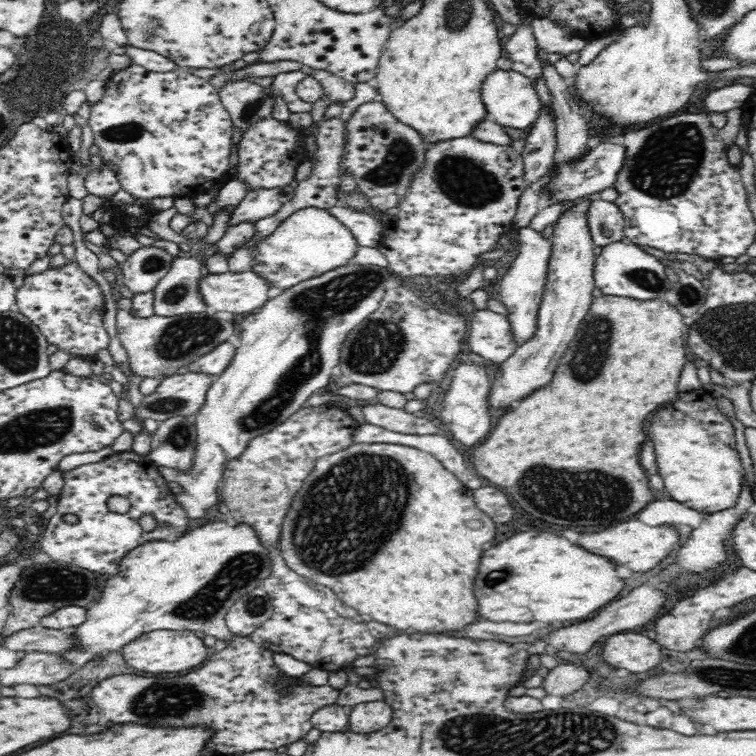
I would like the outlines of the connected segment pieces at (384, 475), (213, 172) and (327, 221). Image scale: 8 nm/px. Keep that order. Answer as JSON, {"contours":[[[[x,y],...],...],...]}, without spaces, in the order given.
{"contours":[[[[352,443],[348,448],[324,455],[315,460],[311,473],[302,481],[301,487],[294,493],[290,510],[284,516],[281,536],[279,537],[279,552],[290,571],[299,576],[316,581],[332,589],[340,600],[358,611],[366,619],[378,620],[391,624],[398,629],[415,628],[417,632],[442,632],[444,628],[464,628],[468,622],[476,620],[474,608],[476,600],[472,596],[472,580],[476,576],[478,560],[484,548],[490,548],[490,542],[496,534],[495,522],[488,515],[476,508],[472,490],[464,486],[458,477],[440,463],[428,452],[412,446],[386,443]]],[[[138,65],[115,71],[106,81],[104,98],[89,107],[87,125],[93,134],[93,144],[104,165],[114,168],[114,176],[121,189],[135,200],[152,201],[154,198],[184,198],[193,200],[227,178],[232,156],[230,113],[221,102],[219,89],[186,69],[157,73],[148,72]]],[[[309,206],[294,211],[274,230],[272,236],[258,242],[252,270],[270,281],[270,286],[290,288],[295,284],[348,264],[359,248],[352,230],[330,213],[330,209]]]]}

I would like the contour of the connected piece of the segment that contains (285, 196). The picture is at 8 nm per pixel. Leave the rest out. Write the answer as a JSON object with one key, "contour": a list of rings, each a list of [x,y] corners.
{"contour":[[[291,186],[274,188],[272,190],[250,190],[246,198],[238,204],[238,208],[231,212],[226,223],[226,228],[238,226],[238,224],[254,224],[262,218],[270,218],[279,212],[282,205],[295,195],[295,189]]]}

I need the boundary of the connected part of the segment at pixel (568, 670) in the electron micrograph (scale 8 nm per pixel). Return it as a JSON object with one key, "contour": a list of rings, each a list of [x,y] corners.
{"contour":[[[560,661],[549,670],[542,687],[548,694],[566,696],[580,690],[590,680],[590,675],[590,670],[582,664]]]}

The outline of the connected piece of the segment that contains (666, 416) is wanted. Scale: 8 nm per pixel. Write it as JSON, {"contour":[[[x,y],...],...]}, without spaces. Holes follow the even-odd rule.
{"contour":[[[676,400],[648,418],[660,476],[672,498],[698,512],[712,514],[732,508],[744,485],[742,460],[736,449],[736,428],[716,406],[704,400]],[[702,502],[702,504],[700,504]]]}

